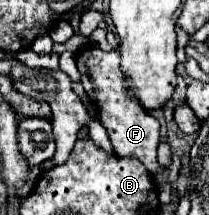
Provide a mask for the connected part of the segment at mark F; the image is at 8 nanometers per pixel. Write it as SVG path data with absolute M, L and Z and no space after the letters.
M99 47L81 49L77 53L77 69L81 73L81 83L85 87L85 93L97 105L99 121L107 129L107 135L109 135L109 141L113 145L115 155L117 157L133 155L149 169L149 173L155 175L155 171L161 169L161 165L157 163L159 121L155 117L147 115L137 105L137 101L129 95L129 89L125 85L125 77L119 69L119 53L117 51L107 53L107 51L101 51Z

